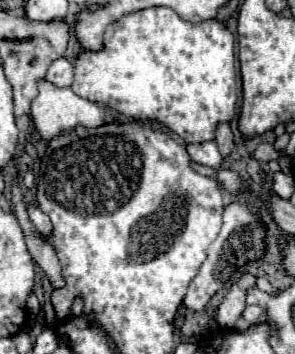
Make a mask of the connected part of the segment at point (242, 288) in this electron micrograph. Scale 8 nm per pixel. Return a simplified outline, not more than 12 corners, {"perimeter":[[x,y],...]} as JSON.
{"perimeter":[[243,273],[219,305],[217,323],[233,327],[245,309],[247,289],[255,285]]}

